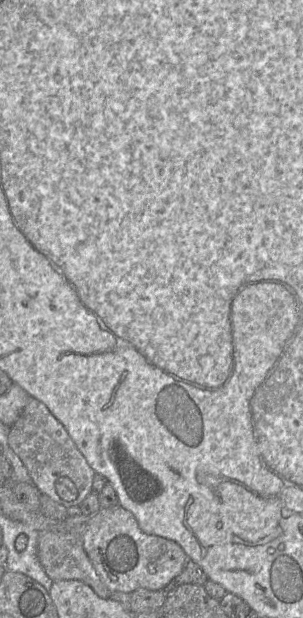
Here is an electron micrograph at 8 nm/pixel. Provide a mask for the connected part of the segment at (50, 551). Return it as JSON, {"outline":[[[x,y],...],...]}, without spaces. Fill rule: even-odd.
{"outline":[[[68,516],[64,519],[69,531],[44,530],[38,536],[38,558],[46,574],[52,581],[79,580],[89,585],[103,599],[111,597],[111,591],[104,584],[84,550],[82,531],[92,516]]]}

